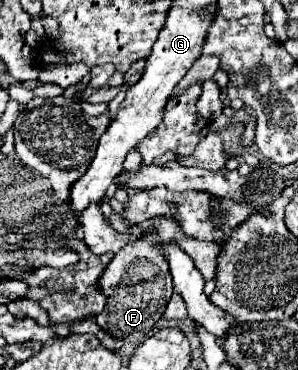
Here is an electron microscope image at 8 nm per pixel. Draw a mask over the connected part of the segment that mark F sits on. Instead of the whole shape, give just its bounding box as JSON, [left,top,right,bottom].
[94,231,172,345]

